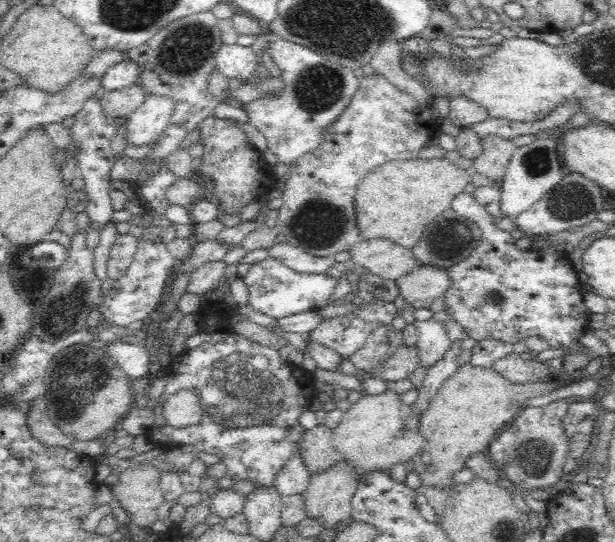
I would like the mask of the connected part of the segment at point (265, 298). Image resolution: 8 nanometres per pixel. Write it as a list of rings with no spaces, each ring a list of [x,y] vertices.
[[[271,256],[253,264],[243,277],[249,289],[248,304],[255,310],[275,319],[289,317],[301,312],[310,312],[324,307],[334,294],[338,281],[328,274],[306,274],[291,270],[279,259]]]

